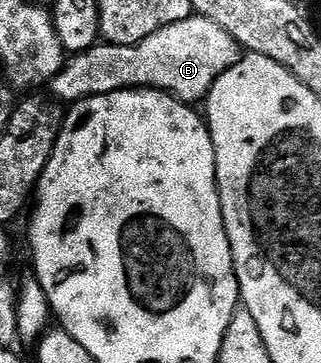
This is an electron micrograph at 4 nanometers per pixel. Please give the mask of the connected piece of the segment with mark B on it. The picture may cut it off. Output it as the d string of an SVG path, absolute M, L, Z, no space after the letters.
M192 17L162 27L153 33L153 37L145 37L145 41L137 45L103 43L82 51L80 55L71 55L51 80L49 91L56 100L67 105L94 95L132 89L166 91L182 103L195 105L198 99L199 102L206 100L219 74L240 55L239 44L221 29L221 25L202 17Z

